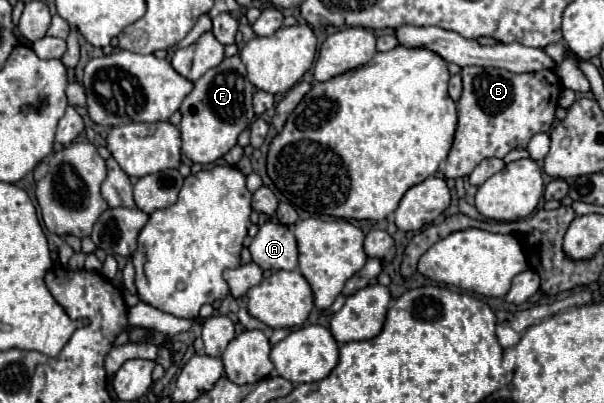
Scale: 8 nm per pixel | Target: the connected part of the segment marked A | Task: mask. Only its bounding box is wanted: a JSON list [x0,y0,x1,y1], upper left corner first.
[249,224,297,270]

